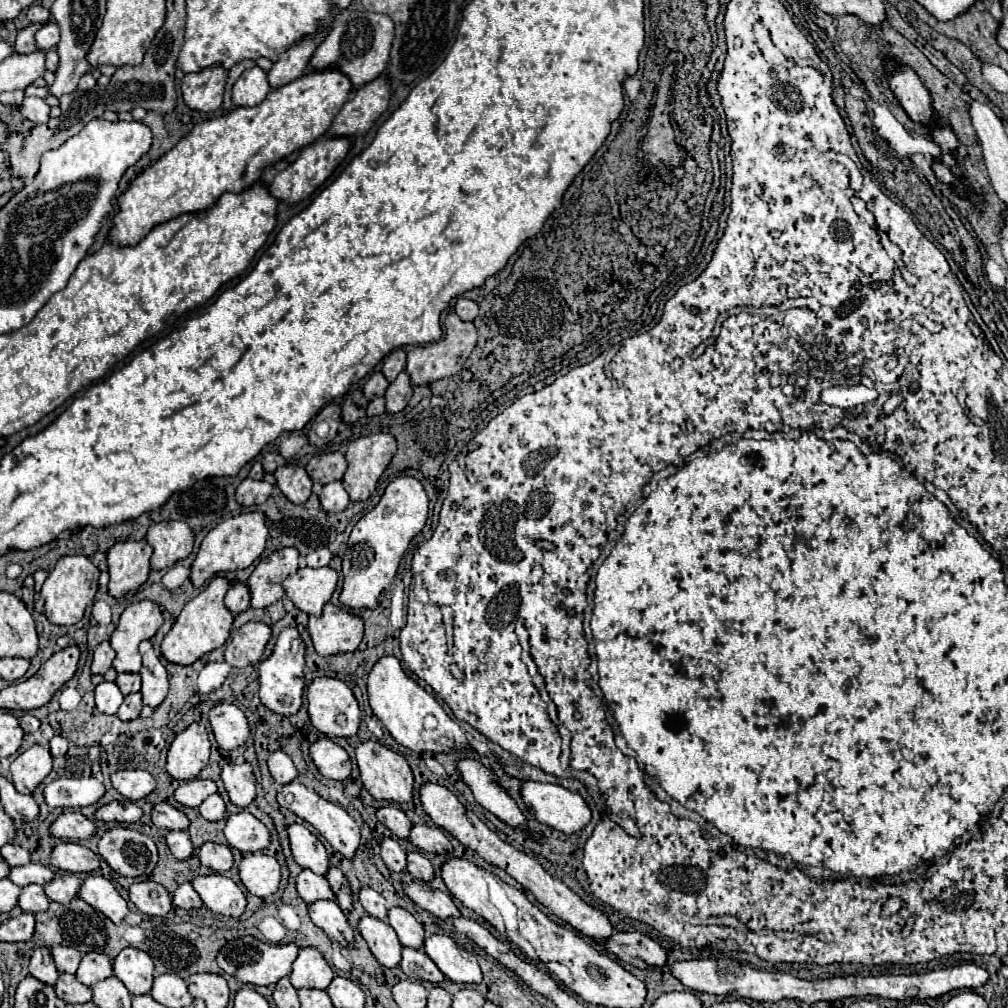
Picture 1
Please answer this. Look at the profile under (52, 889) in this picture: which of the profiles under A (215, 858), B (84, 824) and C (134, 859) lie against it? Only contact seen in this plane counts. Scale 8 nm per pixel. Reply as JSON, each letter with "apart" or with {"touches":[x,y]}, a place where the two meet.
{"A":"apart","B":"apart","C":"apart"}

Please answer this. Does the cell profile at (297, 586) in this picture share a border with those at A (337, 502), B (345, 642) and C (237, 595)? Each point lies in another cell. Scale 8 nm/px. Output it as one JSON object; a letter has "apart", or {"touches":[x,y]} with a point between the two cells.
{"A":"apart","B":{"touches":[322,611]},"C":"apart"}

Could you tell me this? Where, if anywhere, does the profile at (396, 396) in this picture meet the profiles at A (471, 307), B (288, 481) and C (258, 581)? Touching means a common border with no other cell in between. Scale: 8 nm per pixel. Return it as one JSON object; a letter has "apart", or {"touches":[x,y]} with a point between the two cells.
{"A":"apart","B":"apart","C":"apart"}

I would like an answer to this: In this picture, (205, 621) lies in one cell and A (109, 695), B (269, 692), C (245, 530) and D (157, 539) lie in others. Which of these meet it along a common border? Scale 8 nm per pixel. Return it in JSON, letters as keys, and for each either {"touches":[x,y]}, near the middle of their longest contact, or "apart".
{"A":"apart","B":"apart","C":{"touches":[210,579]},"D":"apart"}

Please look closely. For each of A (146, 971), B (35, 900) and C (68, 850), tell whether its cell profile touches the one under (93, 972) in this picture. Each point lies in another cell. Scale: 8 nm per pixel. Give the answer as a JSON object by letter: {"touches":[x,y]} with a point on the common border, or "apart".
{"A":{"touches":[112,966]},"B":"apart","C":"apart"}

